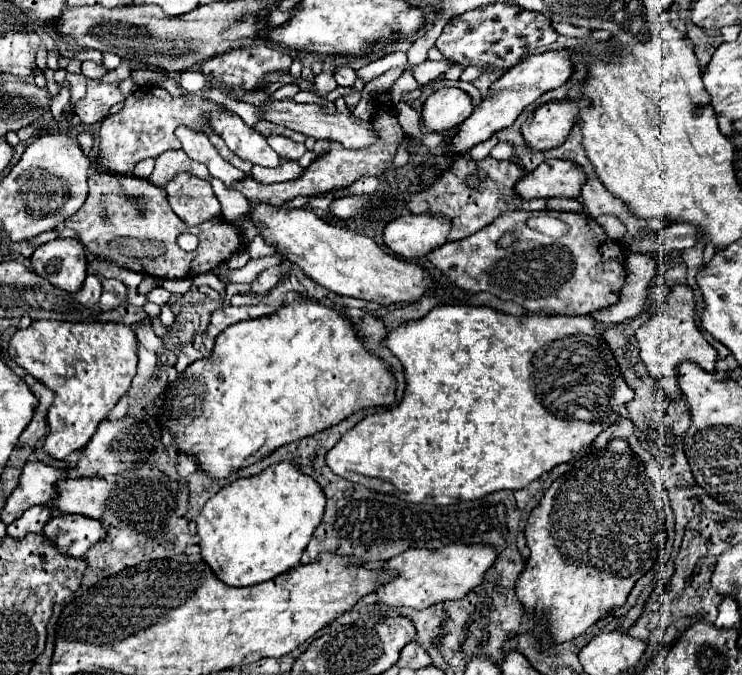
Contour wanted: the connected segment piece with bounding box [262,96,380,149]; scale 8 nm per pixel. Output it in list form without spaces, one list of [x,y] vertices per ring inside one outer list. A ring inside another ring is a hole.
[[[342,96],[336,99],[335,105],[338,107],[336,115],[328,115],[316,103],[294,103],[292,99],[282,99],[282,101],[268,99],[268,103],[262,105],[262,109],[264,109],[264,119],[268,119],[268,121],[272,121],[276,125],[284,125],[288,129],[300,131],[300,133],[304,133],[308,137],[314,137],[314,139],[332,139],[332,141],[342,143],[348,149],[366,149],[366,147],[376,145],[380,141],[380,137],[378,137],[376,129],[372,127],[372,123],[364,123],[364,121],[356,119],[346,109],[346,101]]]

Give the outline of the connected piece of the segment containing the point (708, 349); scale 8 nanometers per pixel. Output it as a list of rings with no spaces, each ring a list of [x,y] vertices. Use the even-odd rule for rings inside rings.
[[[676,285],[668,293],[668,299],[666,299],[666,303],[662,303],[660,311],[636,331],[636,339],[638,339],[638,347],[640,347],[640,359],[644,361],[648,373],[656,381],[660,375],[660,385],[672,403],[684,401],[682,391],[678,389],[678,379],[676,379],[678,365],[682,361],[692,361],[698,367],[714,373],[716,359],[718,359],[718,351],[704,339],[704,335],[698,329],[698,323],[696,323],[698,319],[696,319],[694,309],[696,309],[696,301],[694,301],[692,289],[686,285]]]

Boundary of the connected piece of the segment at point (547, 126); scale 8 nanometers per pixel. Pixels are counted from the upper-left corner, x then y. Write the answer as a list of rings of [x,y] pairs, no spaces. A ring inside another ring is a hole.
[[[584,99],[552,101],[538,107],[522,125],[522,135],[528,147],[532,151],[548,151],[562,145],[584,107],[590,107]]]

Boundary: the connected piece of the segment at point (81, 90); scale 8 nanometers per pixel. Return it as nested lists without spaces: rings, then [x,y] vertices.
[[[68,73],[66,81],[68,81],[70,87],[72,87],[72,103],[76,103],[78,99],[82,99],[82,97],[86,95],[86,81],[88,81],[88,77],[84,77],[82,73],[80,73],[80,75],[70,75],[70,73]]]

